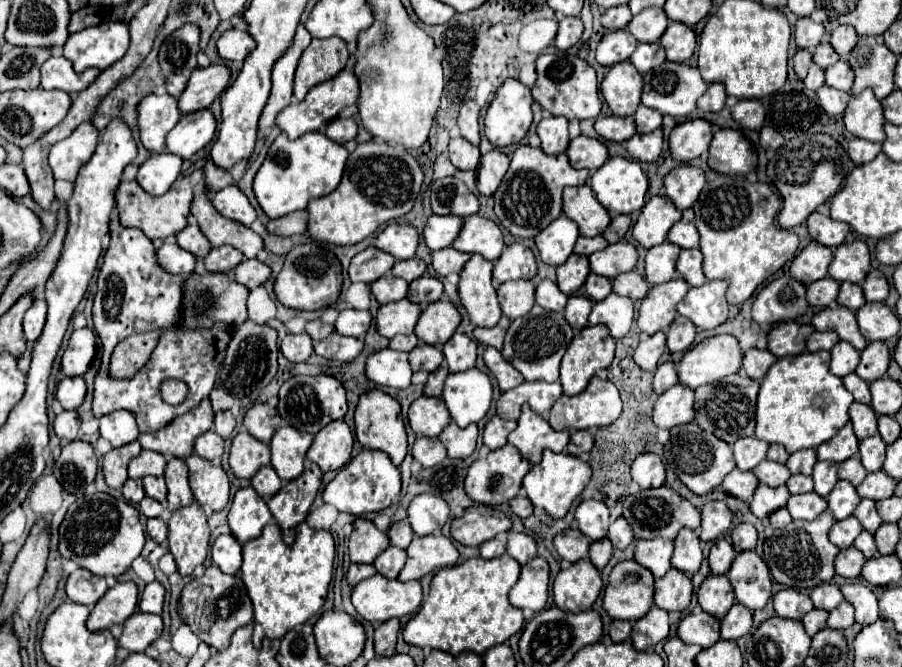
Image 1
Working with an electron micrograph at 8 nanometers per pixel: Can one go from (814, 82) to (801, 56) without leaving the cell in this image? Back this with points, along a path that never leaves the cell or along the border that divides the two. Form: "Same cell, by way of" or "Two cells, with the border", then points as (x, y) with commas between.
Two cells, with the border (803, 80), (807, 76), (808, 70), (813, 66), (813, 64)

